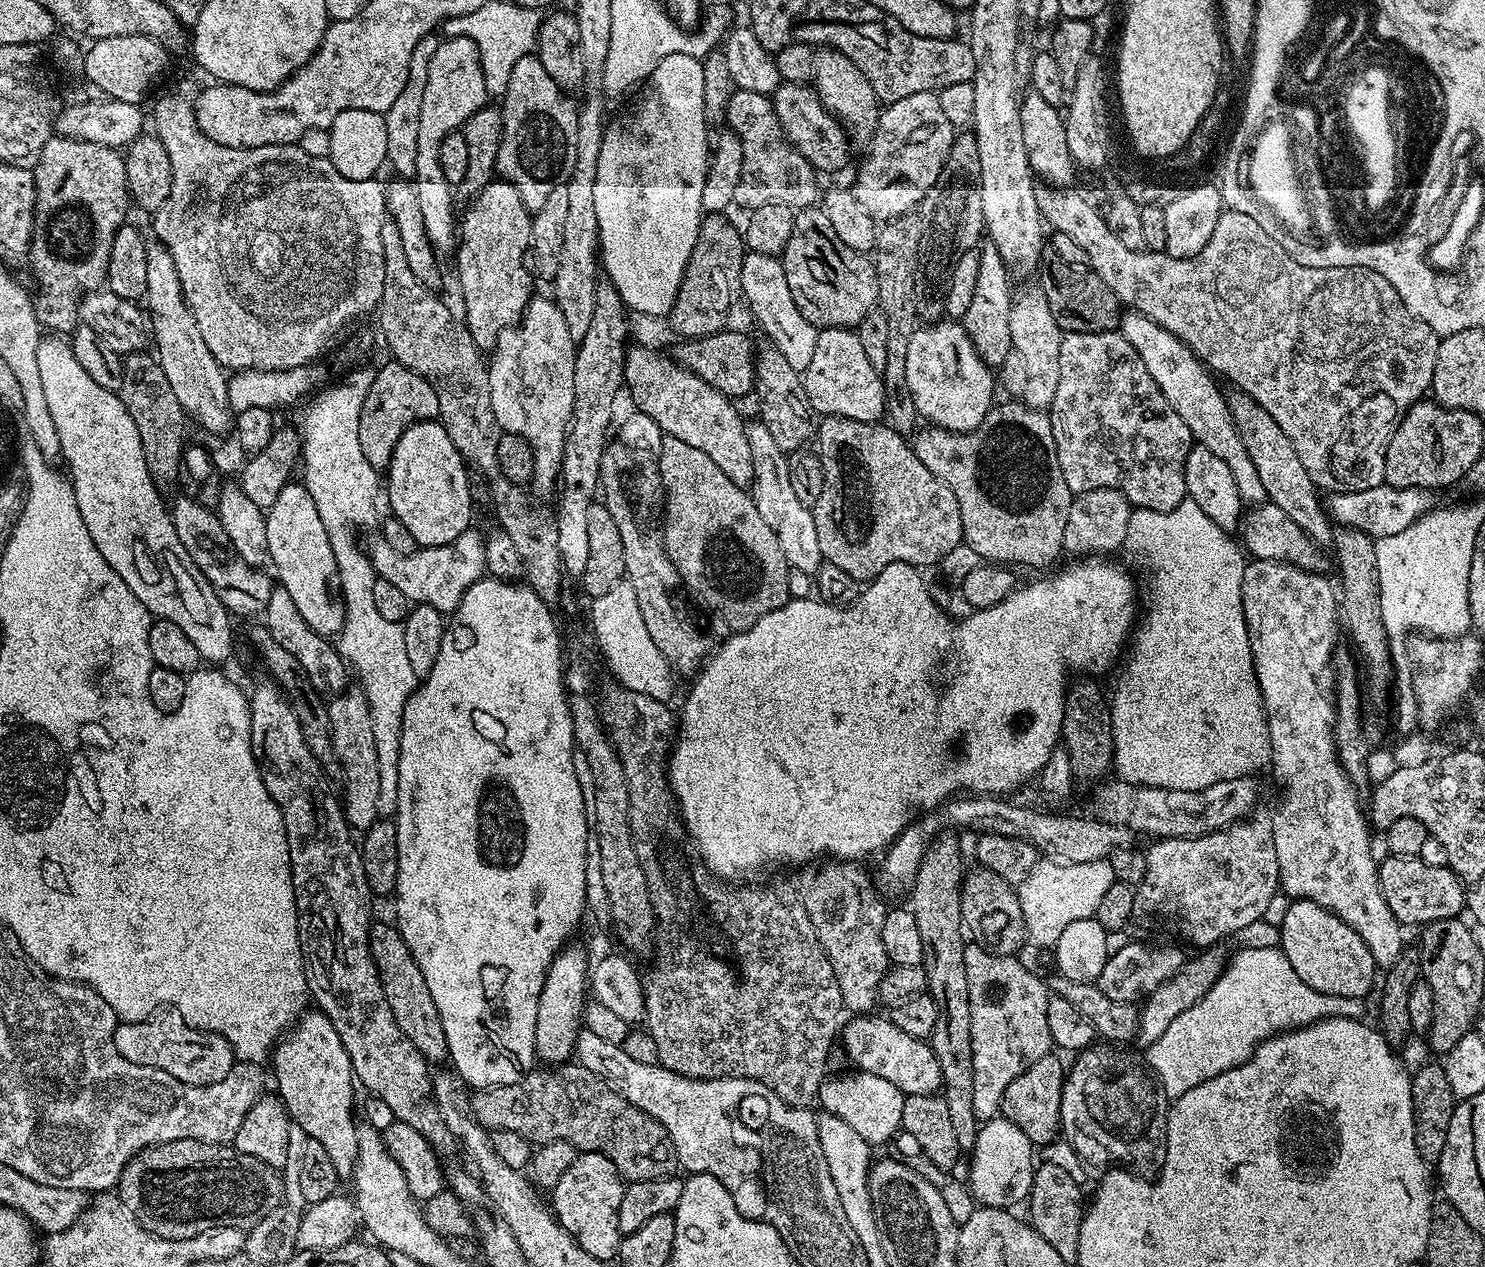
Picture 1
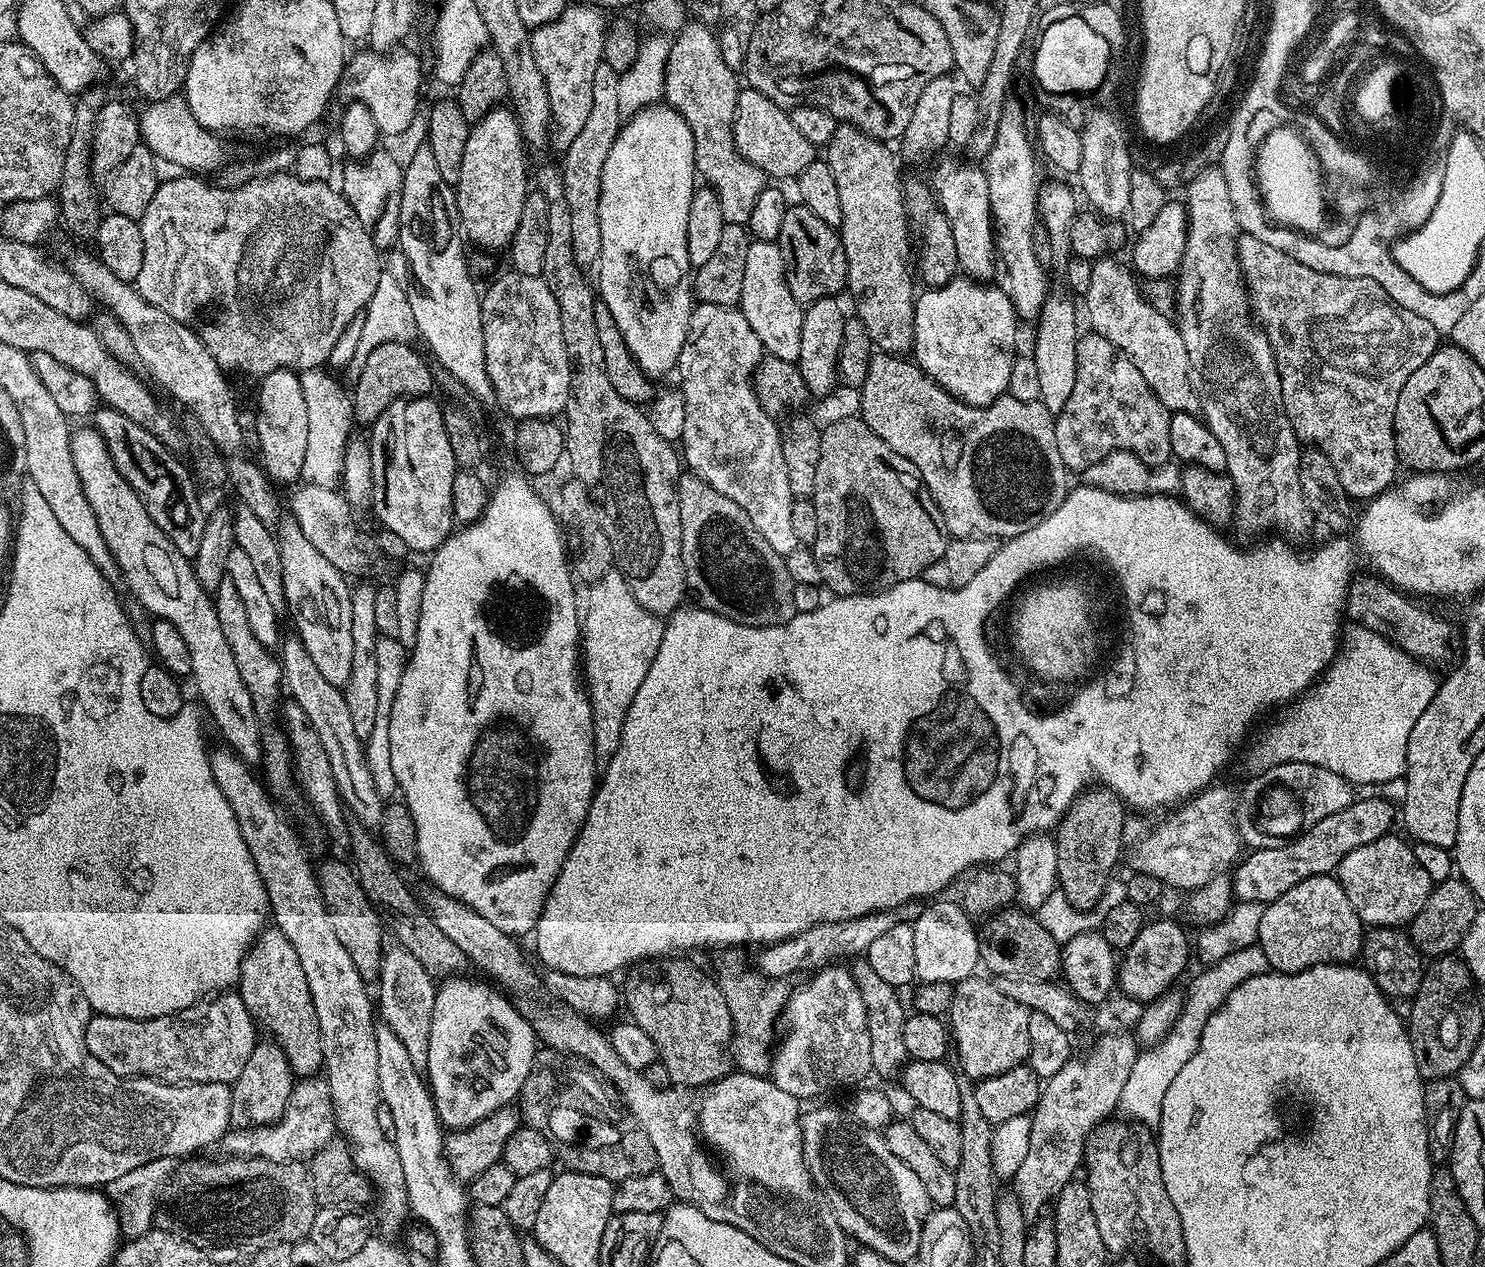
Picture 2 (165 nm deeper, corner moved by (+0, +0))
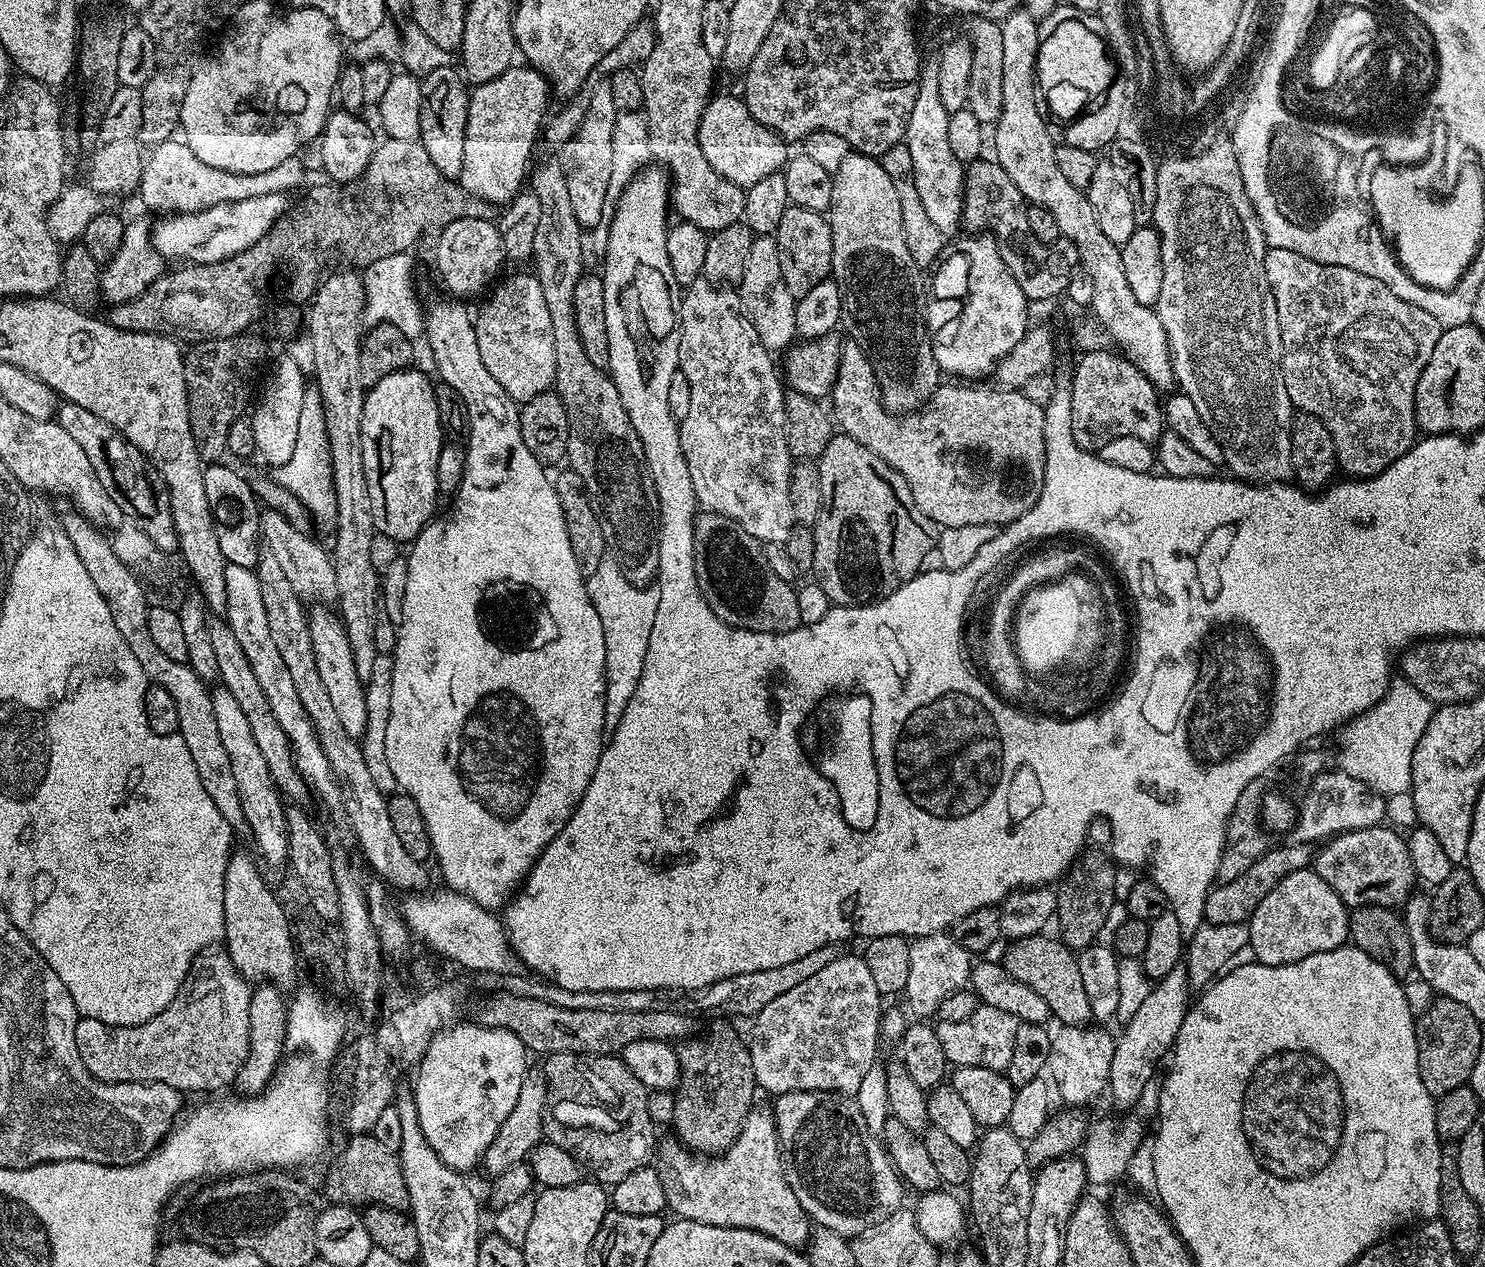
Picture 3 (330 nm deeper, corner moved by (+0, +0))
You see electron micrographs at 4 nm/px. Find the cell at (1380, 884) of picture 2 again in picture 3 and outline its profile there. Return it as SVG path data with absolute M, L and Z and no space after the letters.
M1388 827L1342 832L1339 836L1331 837L1317 856L1315 853L1315 872L1320 875L1322 882L1326 882L1326 886L1330 886L1330 890L1334 890L1334 894L1338 894L1338 898L1342 898L1349 909L1358 908L1361 904L1399 909L1413 895L1412 884L1417 883L1417 878L1410 862L1407 839Z

